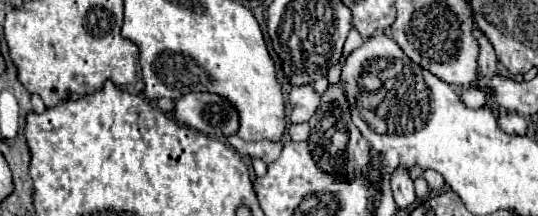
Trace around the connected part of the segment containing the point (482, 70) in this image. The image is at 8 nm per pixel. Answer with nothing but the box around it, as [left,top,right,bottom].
[474,31,496,77]

